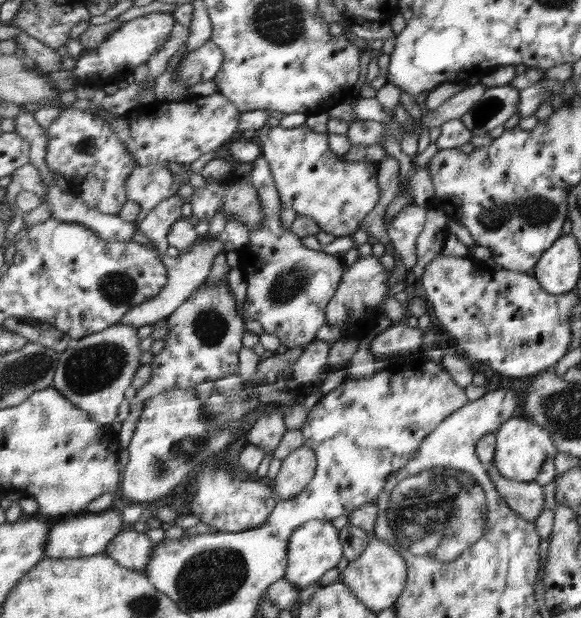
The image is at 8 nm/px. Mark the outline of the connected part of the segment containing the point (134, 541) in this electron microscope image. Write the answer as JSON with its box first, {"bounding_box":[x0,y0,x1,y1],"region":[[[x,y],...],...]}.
{"bounding_box":[103,528,155,571],"region":[[[128,528],[121,531],[113,542],[109,543],[103,554],[111,556],[115,562],[126,568],[142,571],[151,561],[153,549],[155,549],[155,543],[146,533]]]}

